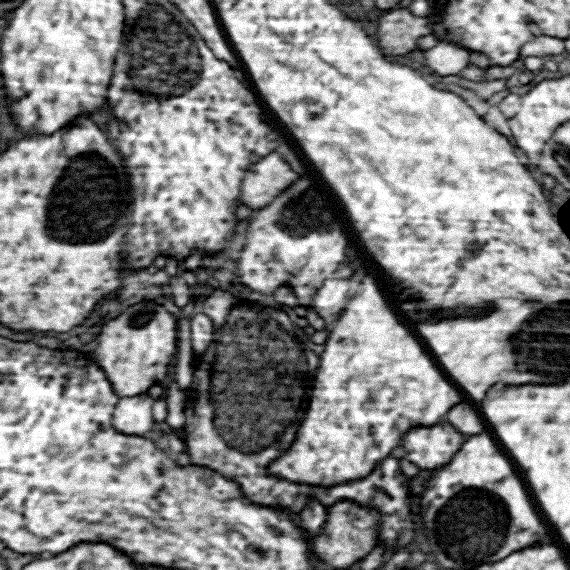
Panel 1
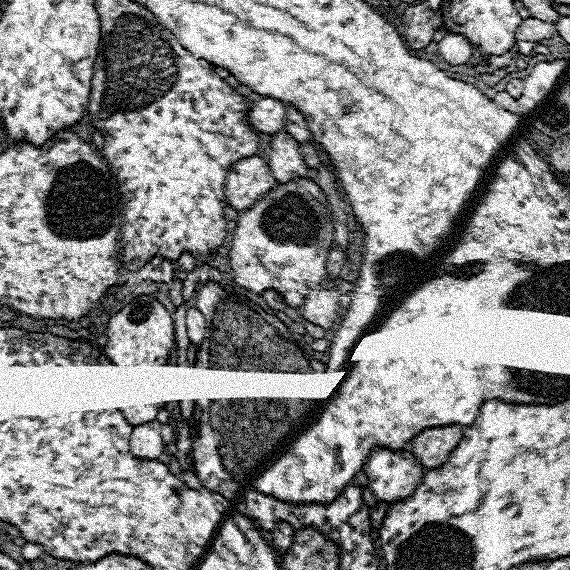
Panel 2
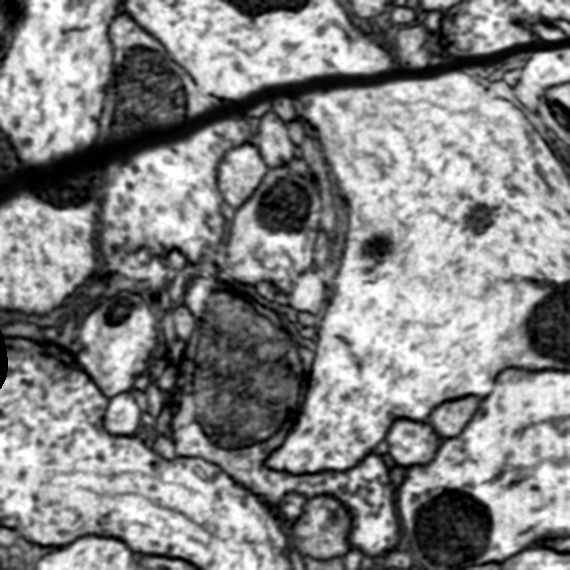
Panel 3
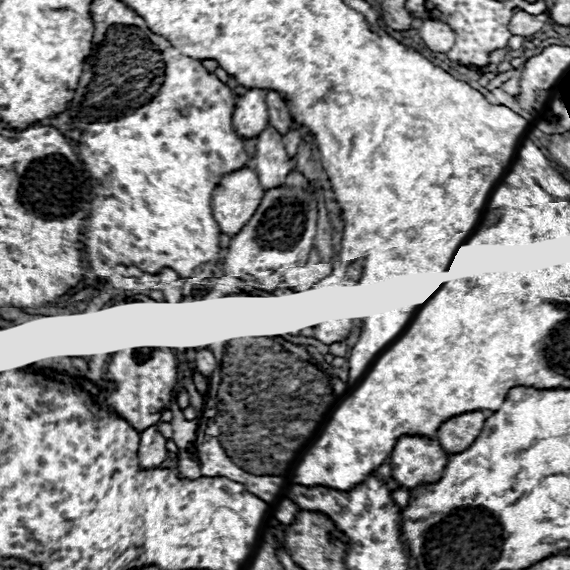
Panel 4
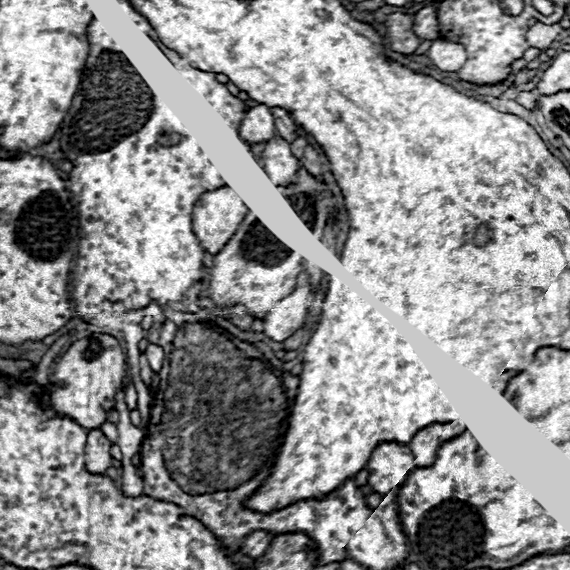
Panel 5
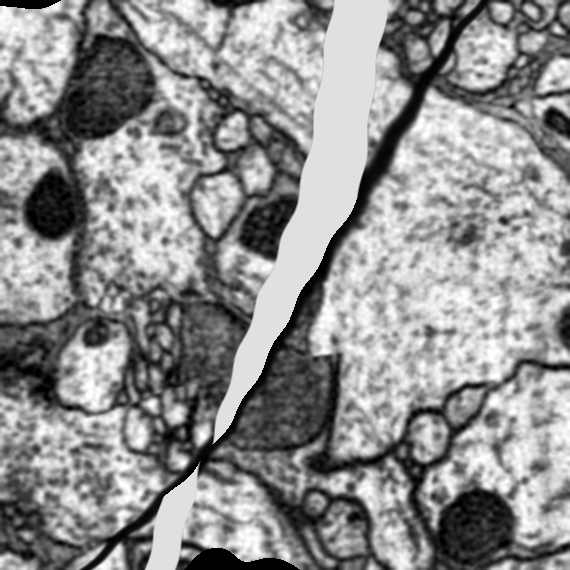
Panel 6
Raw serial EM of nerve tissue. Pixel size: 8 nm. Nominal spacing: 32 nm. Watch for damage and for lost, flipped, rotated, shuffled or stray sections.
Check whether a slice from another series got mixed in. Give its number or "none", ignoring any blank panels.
none

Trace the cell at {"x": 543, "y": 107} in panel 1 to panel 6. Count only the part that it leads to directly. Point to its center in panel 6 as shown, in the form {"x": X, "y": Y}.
{"x": 564, "y": 73}

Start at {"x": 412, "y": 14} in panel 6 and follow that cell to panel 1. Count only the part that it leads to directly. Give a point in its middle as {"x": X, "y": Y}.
{"x": 387, "y": 3}

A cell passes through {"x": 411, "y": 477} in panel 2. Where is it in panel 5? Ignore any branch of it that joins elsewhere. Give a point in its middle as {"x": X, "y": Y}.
{"x": 391, "y": 467}

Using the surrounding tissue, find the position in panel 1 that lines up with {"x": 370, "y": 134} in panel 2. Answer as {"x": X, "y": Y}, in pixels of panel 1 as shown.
{"x": 340, "y": 141}

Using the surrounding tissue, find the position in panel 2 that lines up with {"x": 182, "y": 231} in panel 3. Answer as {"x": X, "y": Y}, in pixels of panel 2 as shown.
{"x": 191, "y": 238}

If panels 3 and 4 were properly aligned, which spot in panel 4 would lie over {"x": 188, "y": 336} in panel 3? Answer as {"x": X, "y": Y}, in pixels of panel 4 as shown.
{"x": 211, "y": 376}

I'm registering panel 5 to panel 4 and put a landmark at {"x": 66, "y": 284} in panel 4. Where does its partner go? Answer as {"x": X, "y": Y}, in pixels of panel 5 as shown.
{"x": 54, "y": 324}

